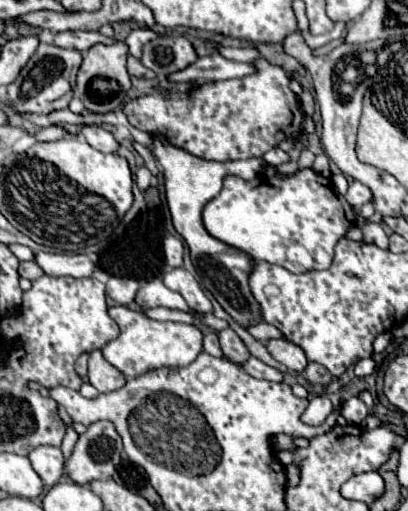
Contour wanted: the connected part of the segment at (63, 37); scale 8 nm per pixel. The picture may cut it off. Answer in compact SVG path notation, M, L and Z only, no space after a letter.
M59 32L55 34L55 44L61 48L75 48L87 52L95 44L115 44L115 38L107 38L101 32Z

